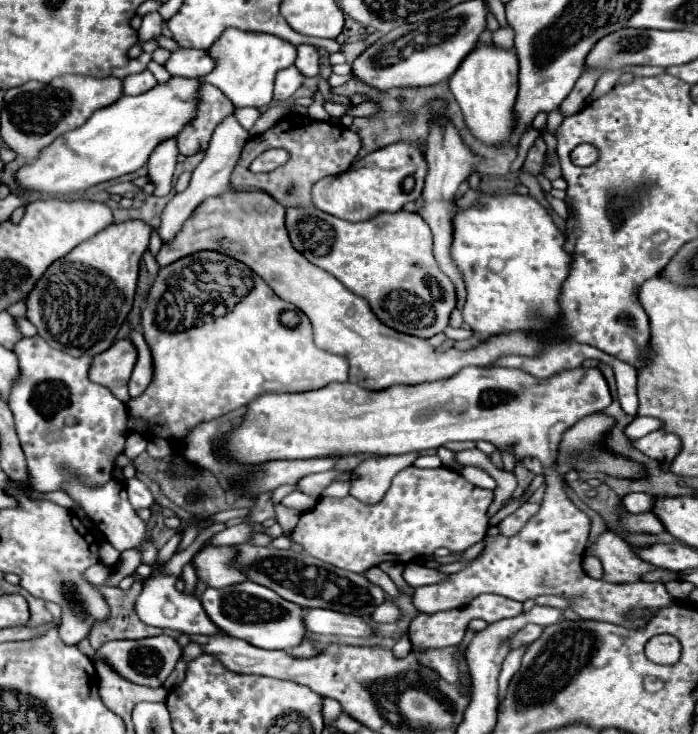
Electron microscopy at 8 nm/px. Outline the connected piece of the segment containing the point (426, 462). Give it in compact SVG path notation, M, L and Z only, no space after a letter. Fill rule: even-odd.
M424 455L418 457L413 465L418 468L437 468L442 466L442 462L437 455Z

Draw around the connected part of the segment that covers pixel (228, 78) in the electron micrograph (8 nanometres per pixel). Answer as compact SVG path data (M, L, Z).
M226 30L224 36L208 48L208 54L212 54L216 66L204 80L218 86L232 100L234 108L262 108L272 102L276 72L294 64L296 46L292 46L292 42L284 42L284 38L276 38L274 34L244 34L244 30Z

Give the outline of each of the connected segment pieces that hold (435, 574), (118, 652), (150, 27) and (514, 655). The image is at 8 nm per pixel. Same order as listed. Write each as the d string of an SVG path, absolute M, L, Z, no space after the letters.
M406 564L406 570L404 570L404 580L410 584L410 586L422 586L422 584L434 584L436 580L444 580L448 574L436 570L436 568L428 568L428 566L420 566L420 564Z
M160 634L160 636L140 638L140 640L110 640L110 642L106 642L98 650L98 656L94 660L104 658L108 664L114 666L114 670L120 676L124 676L126 680L130 680L134 684L158 688L158 686L164 684L164 680L172 672L176 660L180 658L180 650L182 650L182 646L178 644L176 638L166 636L166 634Z
M150 12L142 18L142 26L138 30L138 36L140 36L140 42L148 42L148 40L154 40L156 36L162 34L162 16L158 12Z
M520 646L520 648L514 648L514 650L506 656L506 660L504 660L504 664L502 664L500 678L498 678L498 684L500 684L500 694L498 694L498 698L500 698L500 700L504 698L504 692L506 692L506 688L508 688L510 678L518 672L520 662L522 662L522 654L524 654L526 650L528 650L528 646Z

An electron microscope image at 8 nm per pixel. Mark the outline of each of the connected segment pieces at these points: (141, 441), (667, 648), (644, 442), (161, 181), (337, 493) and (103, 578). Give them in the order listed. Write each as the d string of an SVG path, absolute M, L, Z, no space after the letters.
M133 432L130 433L126 439L124 454L132 461L141 453L146 450L148 440L141 437L140 434Z
M658 634L647 642L645 654L656 664L670 666L680 660L682 646L680 646L678 638L670 636L670 634Z
M664 430L650 432L648 436L632 442L632 444L636 450L640 450L642 454L646 454L658 462L672 462L680 450L680 440L674 434L668 434Z
M170 138L160 142L160 146L156 146L154 154L150 156L148 176L156 184L154 196L166 196L170 192L170 182L172 182L178 154L180 152L176 150L176 138Z
M346 480L346 482L332 482L324 492L322 492L322 496L334 496L334 498L344 498L344 496L348 496L348 492L350 492L350 480Z
M98 562L94 566L91 566L84 573L84 579L90 582L92 585L107 585L108 577L110 576L111 567Z

